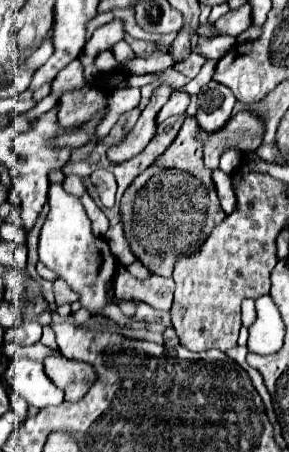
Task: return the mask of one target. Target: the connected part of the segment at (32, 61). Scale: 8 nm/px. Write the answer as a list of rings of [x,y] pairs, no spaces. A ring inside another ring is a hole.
[[[47,39],[47,41],[43,41],[43,45],[39,47],[39,49],[35,49],[35,53],[29,57],[29,67],[41,67],[47,59],[49,59],[49,55],[53,55],[53,43]]]

